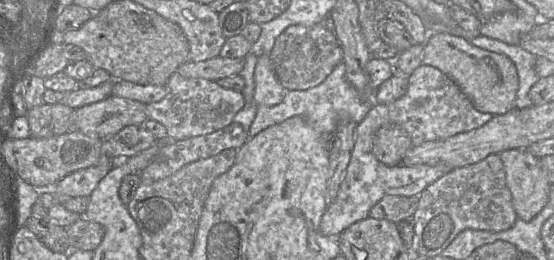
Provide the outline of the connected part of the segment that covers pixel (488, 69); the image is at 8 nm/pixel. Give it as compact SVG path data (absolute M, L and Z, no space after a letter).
M431 33L424 44L422 63L433 66L452 79L480 112L505 114L515 108L519 78L515 64L504 54L474 46L469 40L448 33Z

